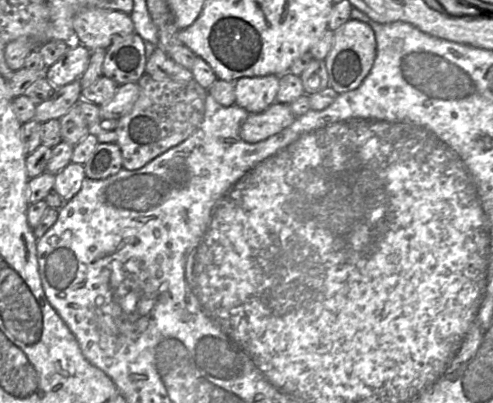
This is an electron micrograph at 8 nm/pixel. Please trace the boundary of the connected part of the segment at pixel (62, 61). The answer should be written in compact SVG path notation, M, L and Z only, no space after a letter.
M77 42L70 43L68 50L47 68L46 79L56 88L80 79L88 67L91 52Z

